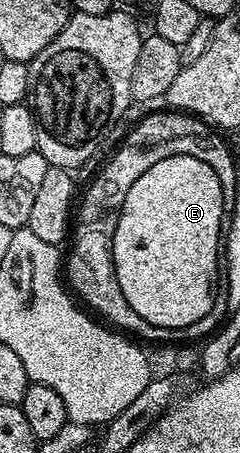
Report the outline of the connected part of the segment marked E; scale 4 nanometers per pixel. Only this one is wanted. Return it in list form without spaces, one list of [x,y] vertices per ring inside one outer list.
[[[185,155],[166,157],[163,161],[157,161],[157,165],[145,169],[145,173],[141,173],[141,177],[137,177],[133,185],[129,185],[129,194],[125,196],[125,201],[118,209],[119,220],[113,233],[113,265],[117,273],[117,285],[121,285],[121,293],[125,293],[125,300],[129,301],[134,312],[150,325],[165,329],[181,329],[182,326],[201,321],[209,313],[217,292],[215,278],[218,275],[220,278],[221,275],[221,221],[224,212],[221,181],[217,181],[217,174],[209,165],[205,165],[204,161],[199,161],[196,157]]]

